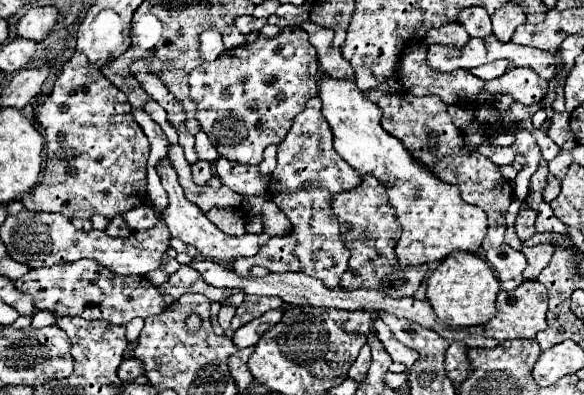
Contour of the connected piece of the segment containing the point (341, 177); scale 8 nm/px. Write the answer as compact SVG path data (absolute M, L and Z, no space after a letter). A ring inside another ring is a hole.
M318 97L310 99L306 103L306 109L300 115L296 115L284 141L278 145L278 165L276 165L274 173L270 175L270 193L268 195L280 207L280 211L284 211L288 215L288 219L292 221L292 231L286 237L270 237L270 241L260 247L258 255L236 259L234 271L238 275L248 275L248 269L252 265L262 265L262 267L268 267L272 273L286 273L286 271L306 273L310 277L320 279L324 283L324 287L336 289L340 285L340 275L348 267L350 251L344 247L338 221L330 213L330 199L336 193L342 193L342 191L356 187L358 183L360 183L360 175L356 175L356 169L350 167L332 147L332 131L330 131L328 123L320 111L320 99Z

